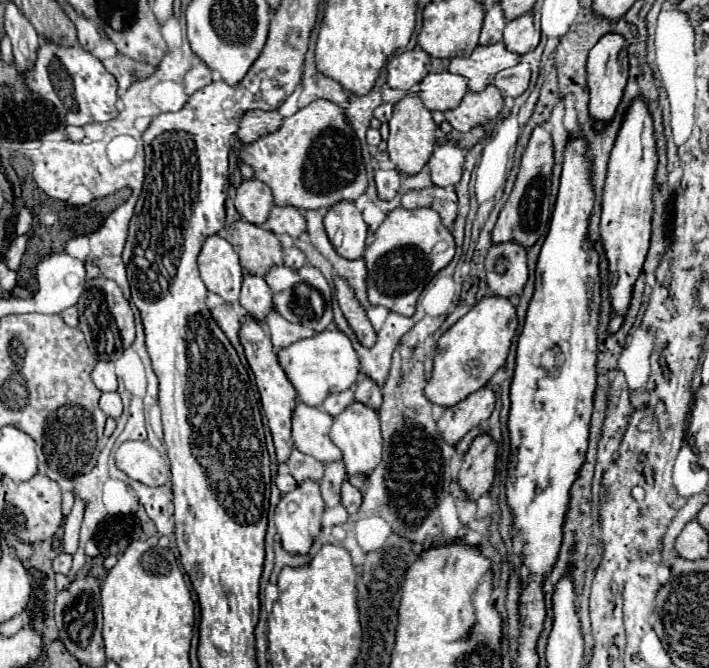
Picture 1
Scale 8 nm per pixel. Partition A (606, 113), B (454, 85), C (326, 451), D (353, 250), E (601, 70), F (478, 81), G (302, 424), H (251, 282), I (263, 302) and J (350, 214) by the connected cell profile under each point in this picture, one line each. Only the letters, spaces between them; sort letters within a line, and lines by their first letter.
A E
B
C G
D J
F
H I

